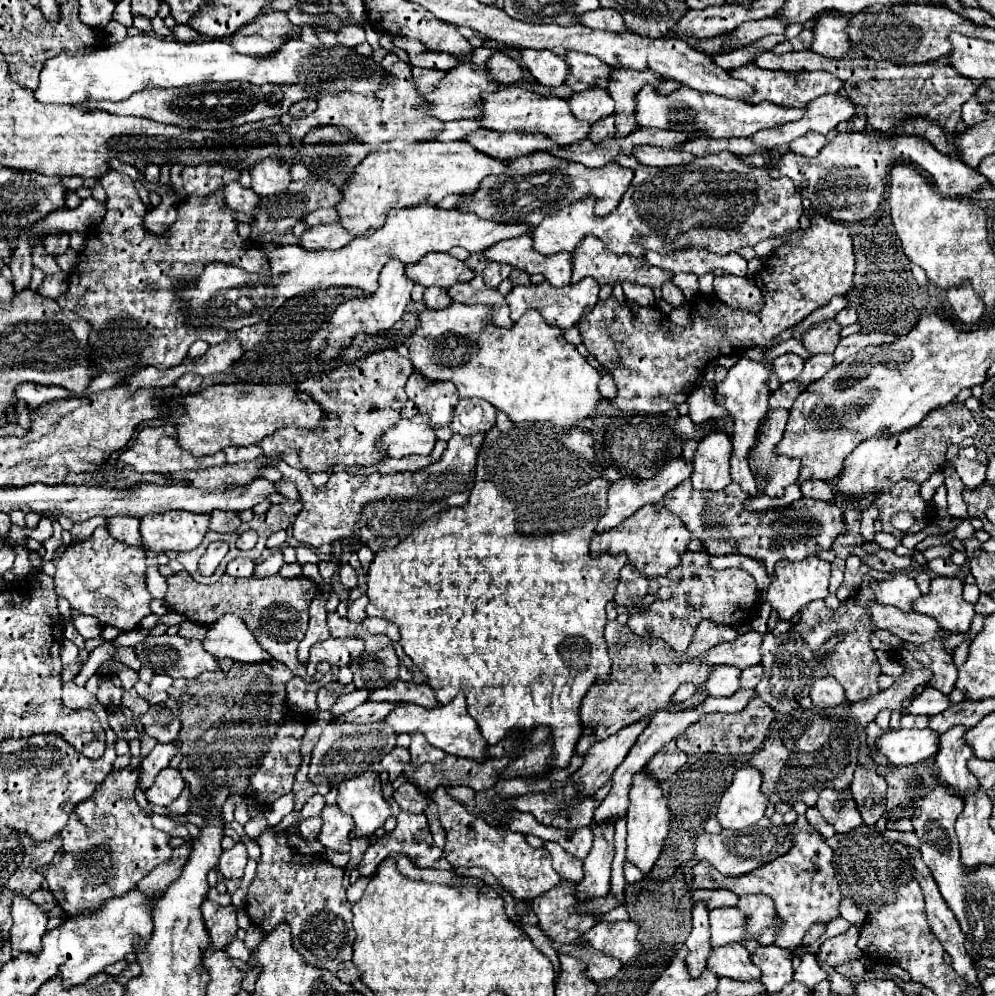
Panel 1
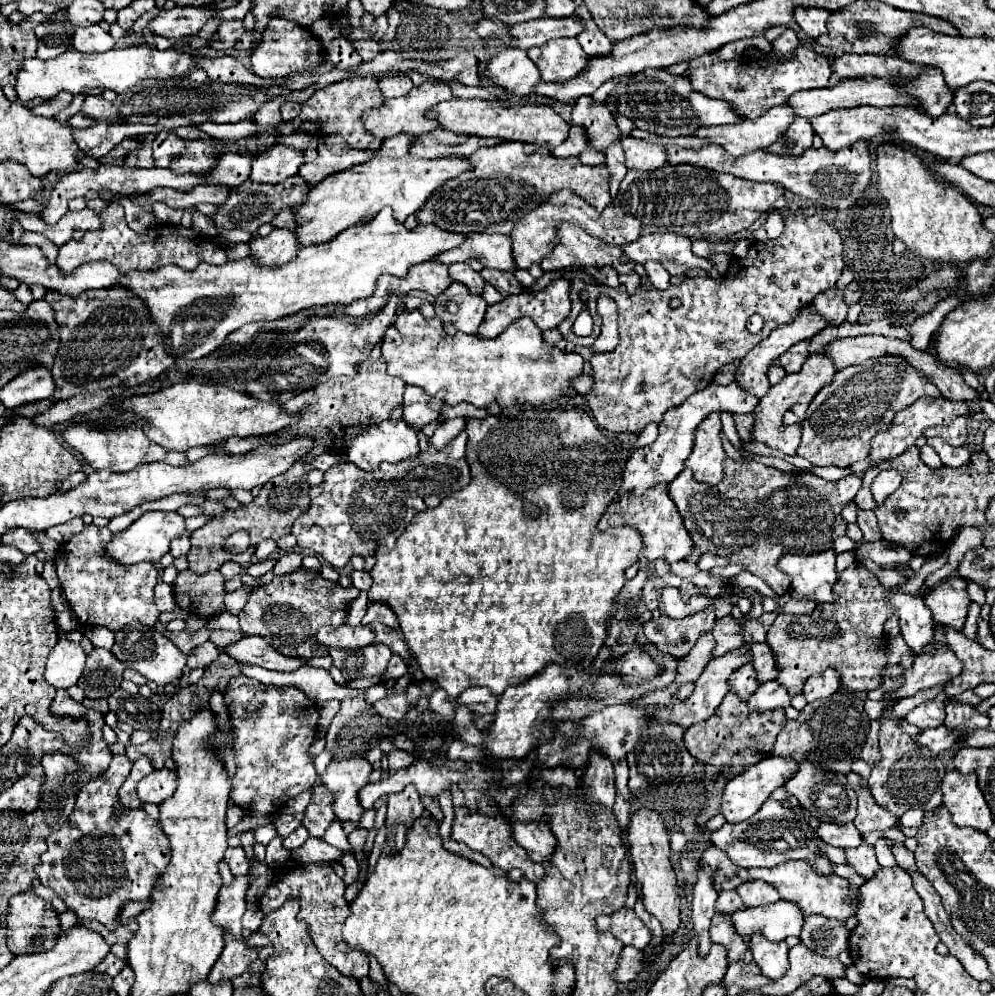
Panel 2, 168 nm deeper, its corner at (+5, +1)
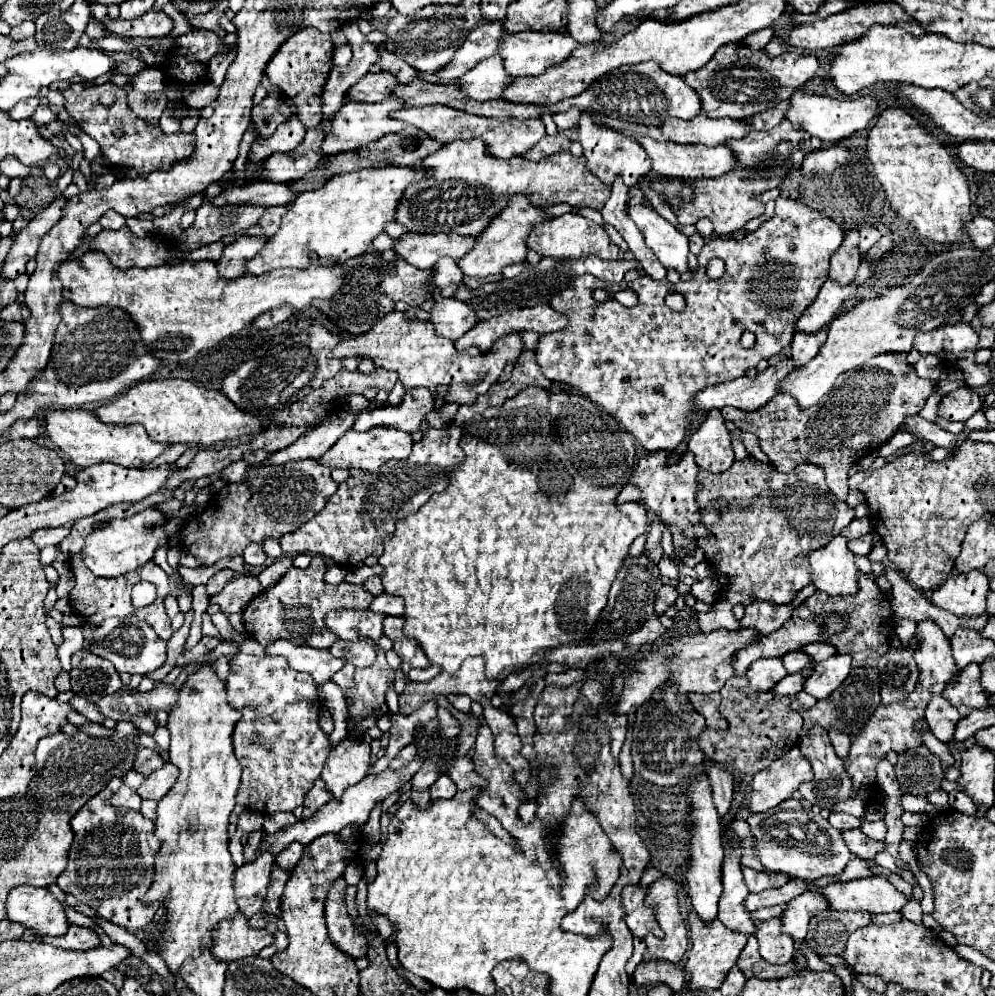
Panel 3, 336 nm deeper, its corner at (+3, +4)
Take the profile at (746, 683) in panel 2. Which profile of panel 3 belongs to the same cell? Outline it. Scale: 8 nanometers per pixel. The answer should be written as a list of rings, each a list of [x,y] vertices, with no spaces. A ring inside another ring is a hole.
[[[757,659],[747,671],[747,679],[757,691],[769,691],[785,675],[787,671],[779,663],[779,659]]]

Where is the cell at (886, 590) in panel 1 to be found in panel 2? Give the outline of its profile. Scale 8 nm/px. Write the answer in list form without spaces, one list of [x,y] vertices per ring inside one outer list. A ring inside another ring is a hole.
[[[889,594],[887,598],[895,608],[897,616],[901,618],[901,634],[911,648],[913,654],[921,654],[925,646],[933,642],[935,634],[935,622],[931,616],[931,610],[923,604],[921,596],[911,596],[911,594]]]

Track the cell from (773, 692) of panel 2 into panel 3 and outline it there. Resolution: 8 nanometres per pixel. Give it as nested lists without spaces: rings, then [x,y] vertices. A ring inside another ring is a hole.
[[[793,673],[793,675],[785,675],[771,691],[779,697],[793,697],[803,689],[803,683],[805,683],[805,677],[799,673]]]

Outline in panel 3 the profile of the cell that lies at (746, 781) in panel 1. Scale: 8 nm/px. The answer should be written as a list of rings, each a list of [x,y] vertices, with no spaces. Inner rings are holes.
[[[789,749],[767,769],[753,775],[747,809],[751,813],[769,811],[783,799],[789,799],[799,783],[807,779],[811,779],[811,765],[803,759],[801,751]]]

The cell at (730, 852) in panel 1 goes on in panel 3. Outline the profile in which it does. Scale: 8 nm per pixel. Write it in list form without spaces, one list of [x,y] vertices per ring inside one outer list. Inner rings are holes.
[[[785,799],[771,811],[749,815],[747,823],[755,843],[753,851],[761,865],[769,871],[781,871],[799,879],[819,879],[827,875],[839,875],[843,867],[853,859],[843,839],[839,839],[839,831],[831,827],[819,813],[815,813],[811,803]]]

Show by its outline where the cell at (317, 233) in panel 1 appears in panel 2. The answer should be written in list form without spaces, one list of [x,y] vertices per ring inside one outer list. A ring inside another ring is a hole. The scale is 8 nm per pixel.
[[[271,230],[267,236],[257,236],[249,240],[251,258],[261,262],[261,266],[279,266],[291,262],[299,248],[297,238],[291,230]]]

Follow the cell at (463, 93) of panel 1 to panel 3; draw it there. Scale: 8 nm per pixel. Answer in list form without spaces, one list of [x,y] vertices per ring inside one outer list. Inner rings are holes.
[[[399,97],[385,99],[383,103],[357,103],[357,101],[345,103],[343,111],[339,111],[339,115],[333,117],[333,129],[322,143],[323,153],[333,155],[339,151],[355,151],[363,145],[369,145],[371,141],[379,141],[381,137],[385,137],[389,133],[399,133],[407,123],[401,119],[393,119],[391,113],[397,109],[403,109],[403,107],[405,107],[405,103]]]

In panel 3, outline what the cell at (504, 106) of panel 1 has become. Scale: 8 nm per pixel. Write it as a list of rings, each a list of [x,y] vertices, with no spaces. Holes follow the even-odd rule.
[[[423,105],[423,107],[409,107],[409,109],[399,109],[395,113],[397,119],[407,121],[409,125],[429,133],[435,139],[441,139],[445,143],[451,143],[455,139],[483,139],[487,147],[491,147],[493,155],[499,155],[501,159],[511,159],[515,155],[525,155],[537,141],[547,137],[545,125],[539,117],[519,121],[519,119],[505,119],[499,121],[495,117],[481,117],[481,115],[469,115],[465,111],[447,107],[447,105]]]

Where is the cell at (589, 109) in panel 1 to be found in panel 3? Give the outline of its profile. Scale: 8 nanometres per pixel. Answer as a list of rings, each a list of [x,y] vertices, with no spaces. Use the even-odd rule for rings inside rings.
[[[585,109],[581,111],[581,119],[579,119],[579,141],[583,145],[583,155],[587,159],[587,165],[591,167],[591,171],[595,171],[595,175],[599,175],[599,179],[605,179],[605,183],[613,183],[613,179],[617,175],[623,177],[625,185],[635,185],[637,179],[645,173],[651,171],[651,159],[647,155],[647,151],[633,139],[633,137],[625,137],[623,133],[605,127],[601,121],[603,113],[593,111],[593,109]]]

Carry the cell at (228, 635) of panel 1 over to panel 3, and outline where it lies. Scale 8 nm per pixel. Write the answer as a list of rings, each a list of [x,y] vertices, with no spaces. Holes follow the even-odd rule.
[[[283,639],[271,641],[265,647],[265,653],[271,657],[275,657],[275,655],[285,657],[291,669],[311,673],[315,683],[319,683],[319,685],[329,681],[331,675],[343,667],[343,659],[333,657],[329,651],[313,649],[313,647],[299,647],[299,645],[287,643]]]

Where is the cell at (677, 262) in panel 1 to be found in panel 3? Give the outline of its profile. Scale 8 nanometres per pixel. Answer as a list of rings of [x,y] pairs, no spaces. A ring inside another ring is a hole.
[[[635,195],[635,203],[629,207],[629,217],[635,221],[645,237],[645,245],[655,253],[661,265],[679,273],[689,269],[689,239],[651,207],[643,205],[643,195]]]

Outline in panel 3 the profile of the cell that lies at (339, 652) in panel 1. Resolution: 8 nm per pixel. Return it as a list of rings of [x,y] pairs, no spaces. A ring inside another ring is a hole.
[[[331,611],[325,617],[325,625],[343,641],[359,641],[363,637],[379,639],[383,635],[383,619],[385,613],[373,613],[373,611]]]

